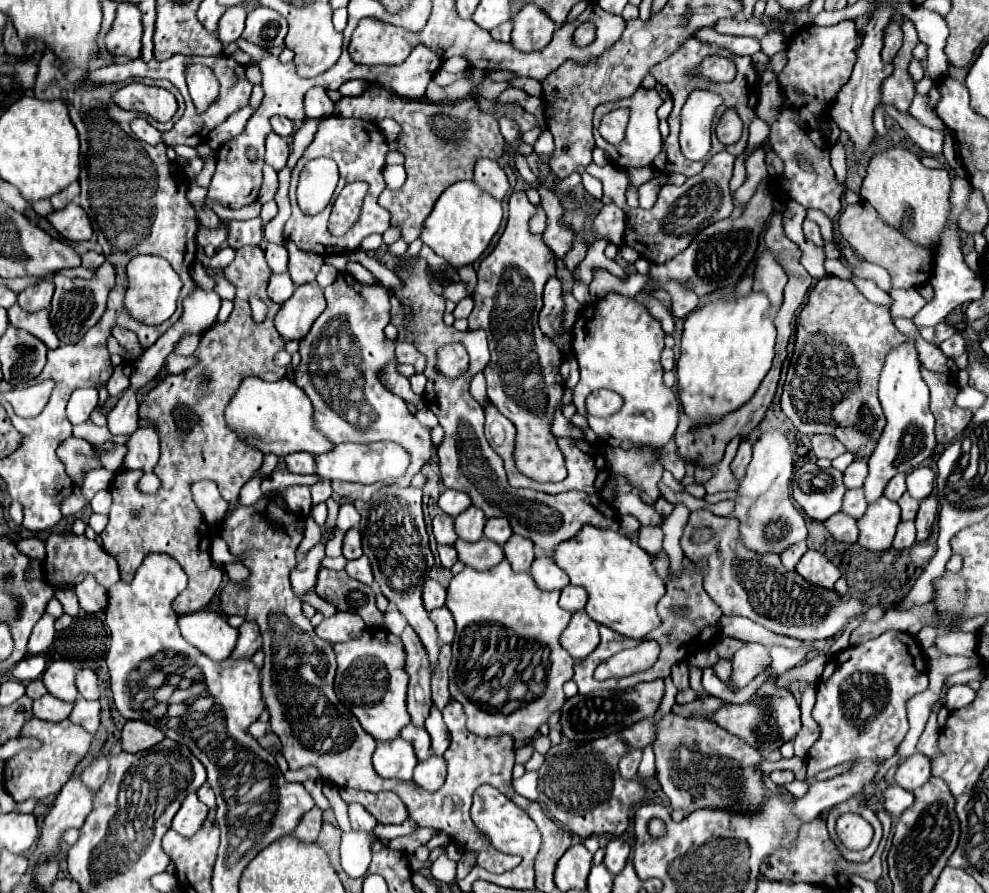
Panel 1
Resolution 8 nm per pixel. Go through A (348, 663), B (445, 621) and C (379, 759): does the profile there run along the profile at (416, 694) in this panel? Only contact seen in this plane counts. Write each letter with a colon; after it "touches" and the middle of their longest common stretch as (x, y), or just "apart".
A: touches (407, 676)
B: apart
C: apart

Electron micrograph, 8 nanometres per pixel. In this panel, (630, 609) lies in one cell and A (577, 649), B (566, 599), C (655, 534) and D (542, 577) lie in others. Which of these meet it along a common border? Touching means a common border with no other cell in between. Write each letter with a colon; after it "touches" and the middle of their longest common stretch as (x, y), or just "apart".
A: touches (591, 617)
B: touches (585, 590)
C: touches (643, 549)
D: touches (561, 568)

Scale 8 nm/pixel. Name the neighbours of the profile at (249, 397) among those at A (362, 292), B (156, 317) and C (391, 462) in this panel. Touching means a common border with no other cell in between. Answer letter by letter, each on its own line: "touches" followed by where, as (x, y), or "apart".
A: touches (312, 412)
B: apart
C: touches (326, 452)

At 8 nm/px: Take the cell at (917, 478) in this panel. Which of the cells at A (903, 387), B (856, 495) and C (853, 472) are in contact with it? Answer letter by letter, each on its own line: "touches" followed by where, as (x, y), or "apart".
A: touches (915, 467)
B: apart
C: apart

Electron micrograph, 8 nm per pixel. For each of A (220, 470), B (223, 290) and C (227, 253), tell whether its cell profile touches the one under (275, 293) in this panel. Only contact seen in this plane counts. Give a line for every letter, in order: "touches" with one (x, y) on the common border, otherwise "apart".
A: touches (267, 293)
B: apart
C: apart

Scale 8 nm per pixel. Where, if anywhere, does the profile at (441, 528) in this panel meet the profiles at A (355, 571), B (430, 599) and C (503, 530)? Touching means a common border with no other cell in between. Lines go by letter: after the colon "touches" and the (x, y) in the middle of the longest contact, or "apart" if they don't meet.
A: apart
B: apart
C: apart

